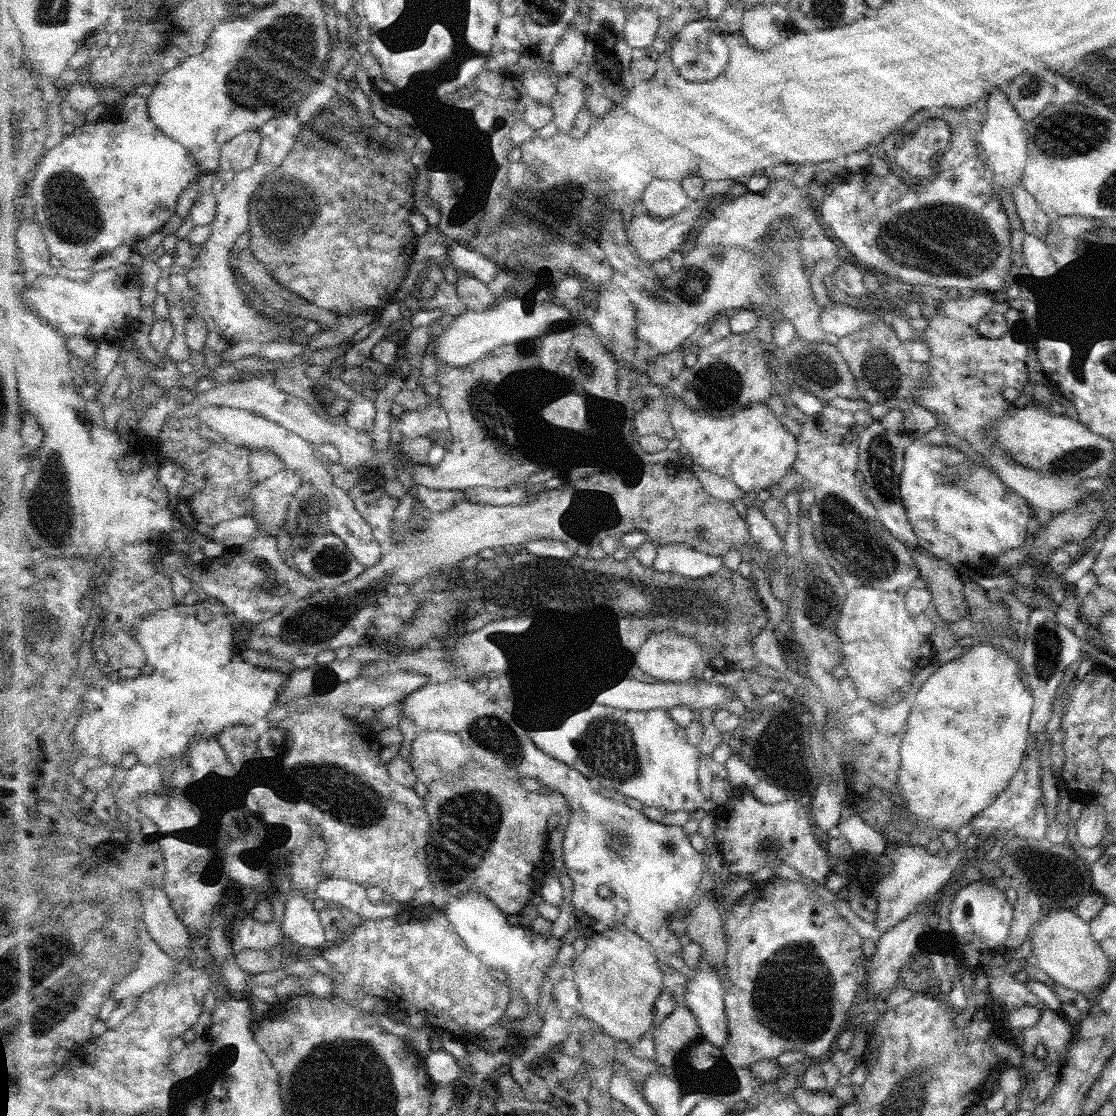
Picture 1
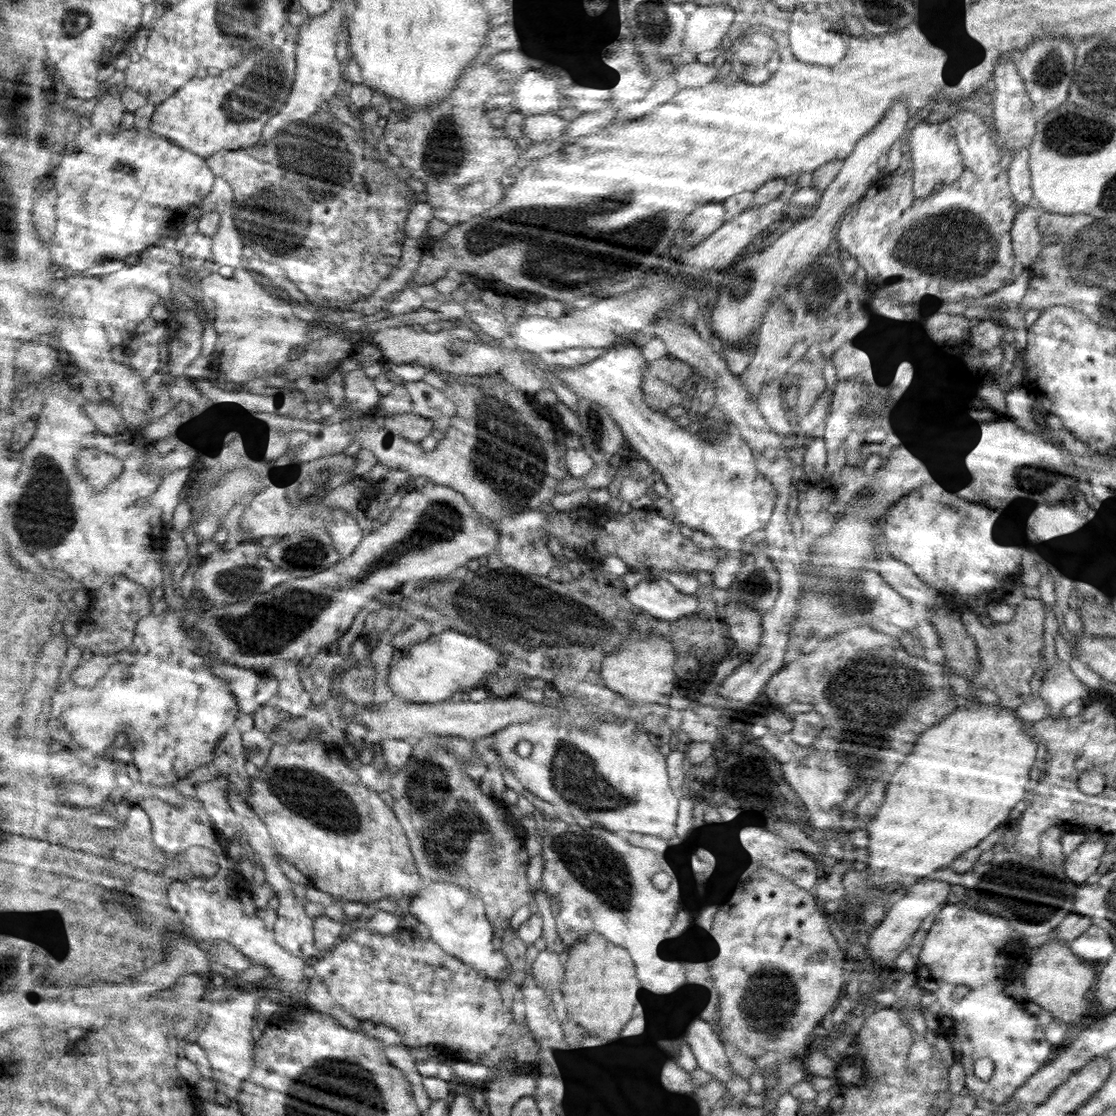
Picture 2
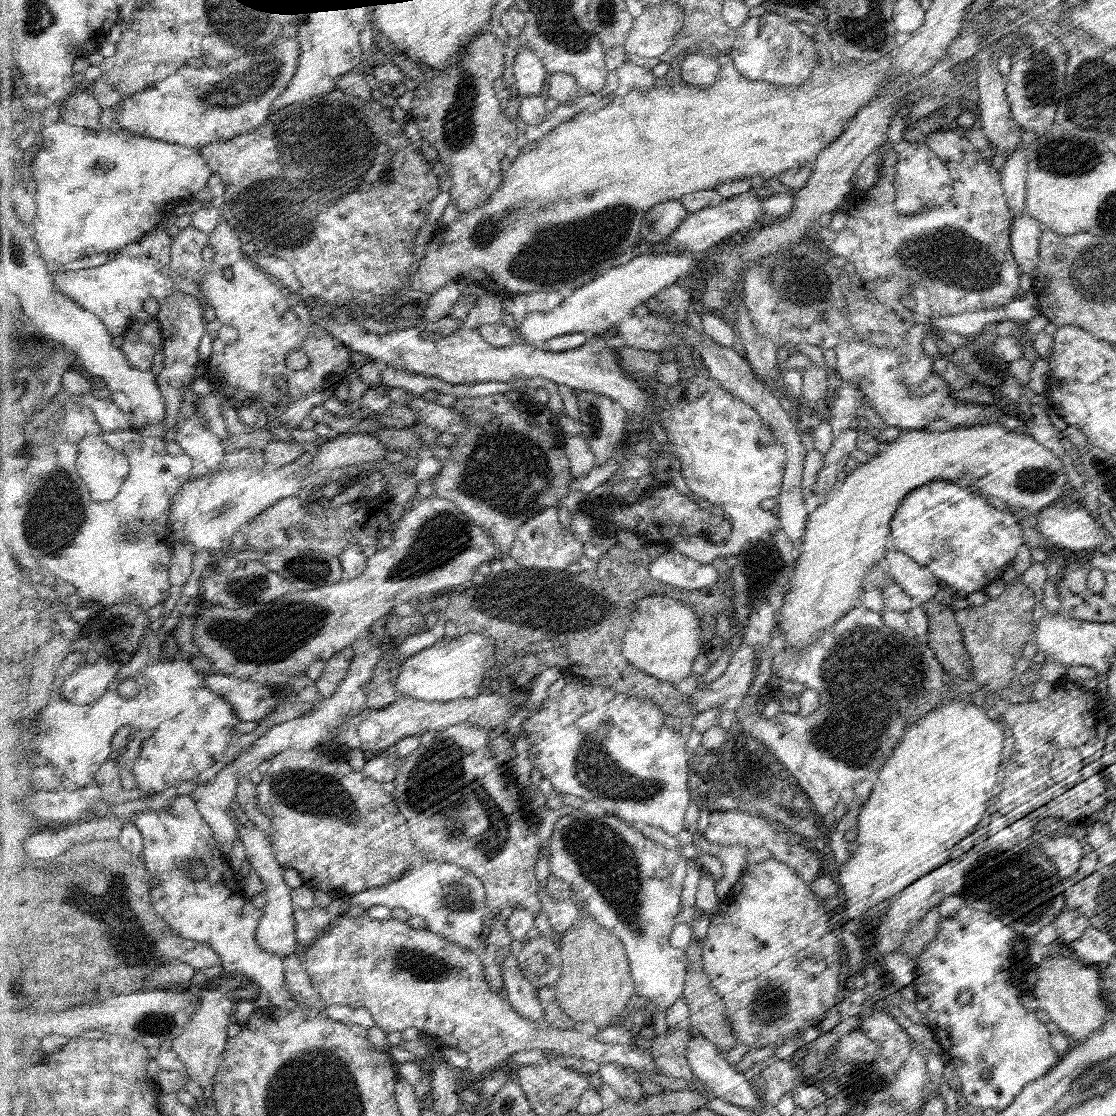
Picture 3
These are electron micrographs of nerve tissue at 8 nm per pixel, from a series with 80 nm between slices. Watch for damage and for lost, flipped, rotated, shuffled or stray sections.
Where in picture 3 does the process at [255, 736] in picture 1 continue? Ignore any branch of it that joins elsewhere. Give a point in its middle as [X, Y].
[246, 795]

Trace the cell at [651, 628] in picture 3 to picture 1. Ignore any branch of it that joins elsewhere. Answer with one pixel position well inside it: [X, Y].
[673, 659]

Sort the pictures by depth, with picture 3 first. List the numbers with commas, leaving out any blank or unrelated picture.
3, 2, 1

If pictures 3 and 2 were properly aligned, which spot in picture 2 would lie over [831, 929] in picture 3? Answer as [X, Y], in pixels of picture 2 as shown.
[830, 929]

